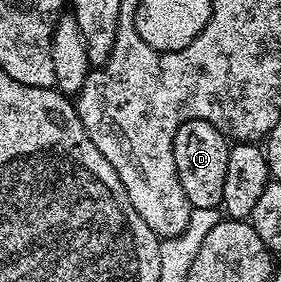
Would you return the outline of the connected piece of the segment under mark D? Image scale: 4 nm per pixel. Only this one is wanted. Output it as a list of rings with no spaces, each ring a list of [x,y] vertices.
[[[189,120],[177,128],[177,136],[173,140],[173,160],[177,163],[177,176],[181,180],[181,188],[185,188],[185,196],[192,210],[209,208],[219,210],[225,196],[225,171],[229,165],[229,152],[232,143],[211,122],[205,120]]]

